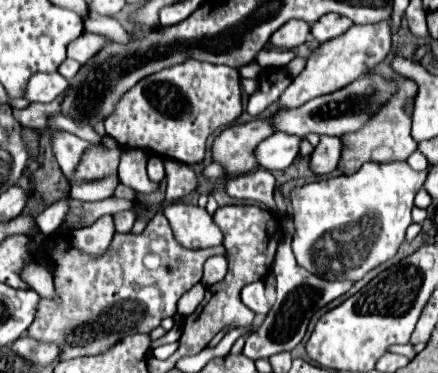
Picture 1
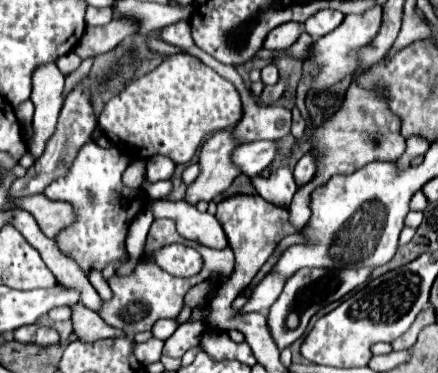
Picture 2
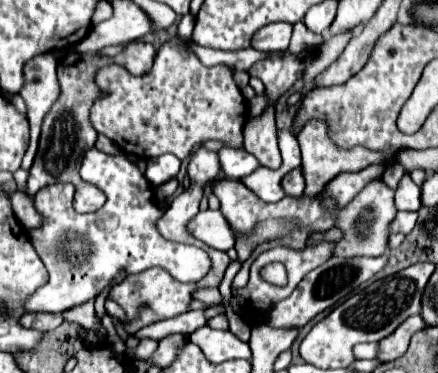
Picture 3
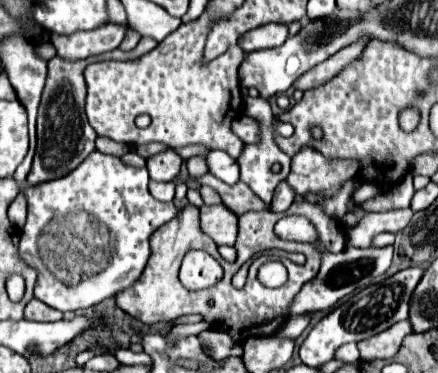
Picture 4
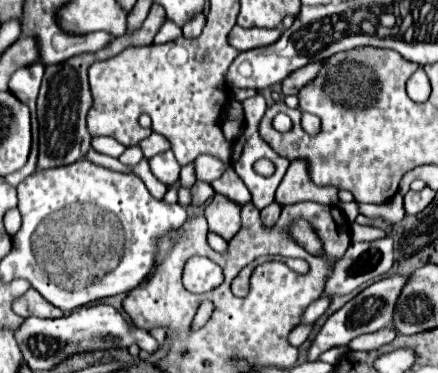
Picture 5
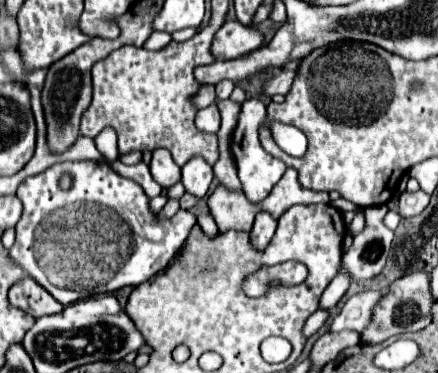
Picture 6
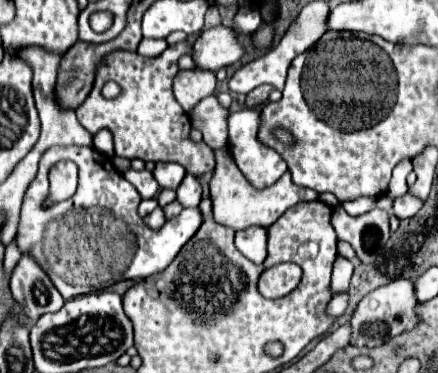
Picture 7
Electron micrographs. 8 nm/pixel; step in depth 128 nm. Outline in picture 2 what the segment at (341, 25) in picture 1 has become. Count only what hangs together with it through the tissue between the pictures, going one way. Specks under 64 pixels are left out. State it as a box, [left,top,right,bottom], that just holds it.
[304,10,344,40]

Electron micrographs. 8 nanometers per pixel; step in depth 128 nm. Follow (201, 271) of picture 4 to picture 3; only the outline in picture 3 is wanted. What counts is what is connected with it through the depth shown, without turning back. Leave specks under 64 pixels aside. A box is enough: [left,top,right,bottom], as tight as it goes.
[24,148,210,314]

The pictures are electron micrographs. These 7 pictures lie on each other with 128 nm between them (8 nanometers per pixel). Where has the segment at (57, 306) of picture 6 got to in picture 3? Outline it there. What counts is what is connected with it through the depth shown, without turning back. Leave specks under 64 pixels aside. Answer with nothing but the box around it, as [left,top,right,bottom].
[18,314,62,334]

